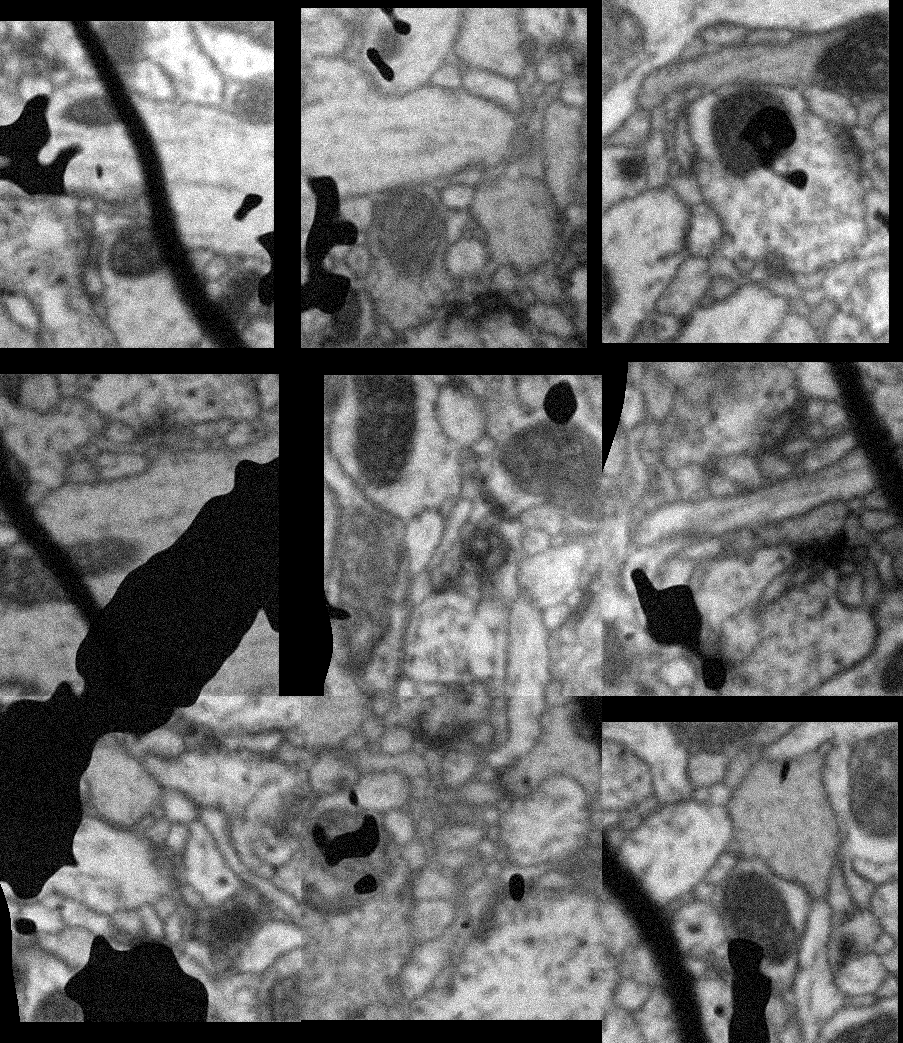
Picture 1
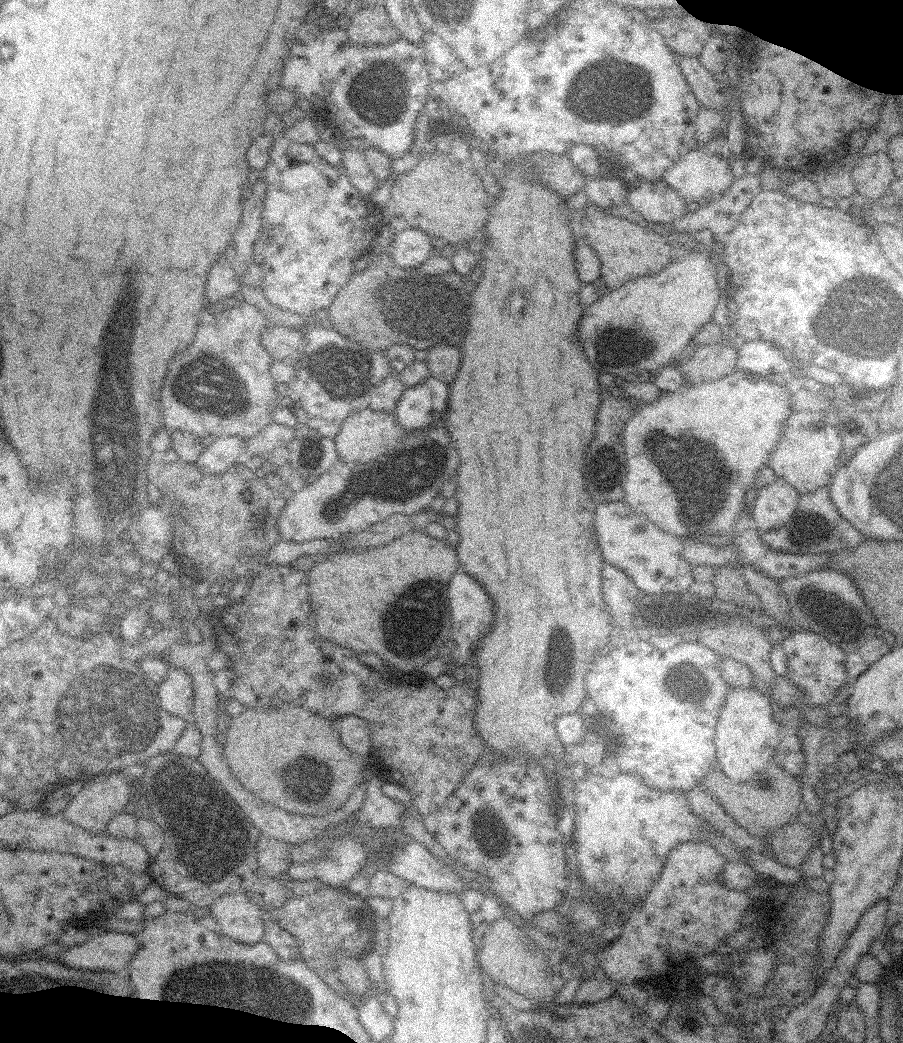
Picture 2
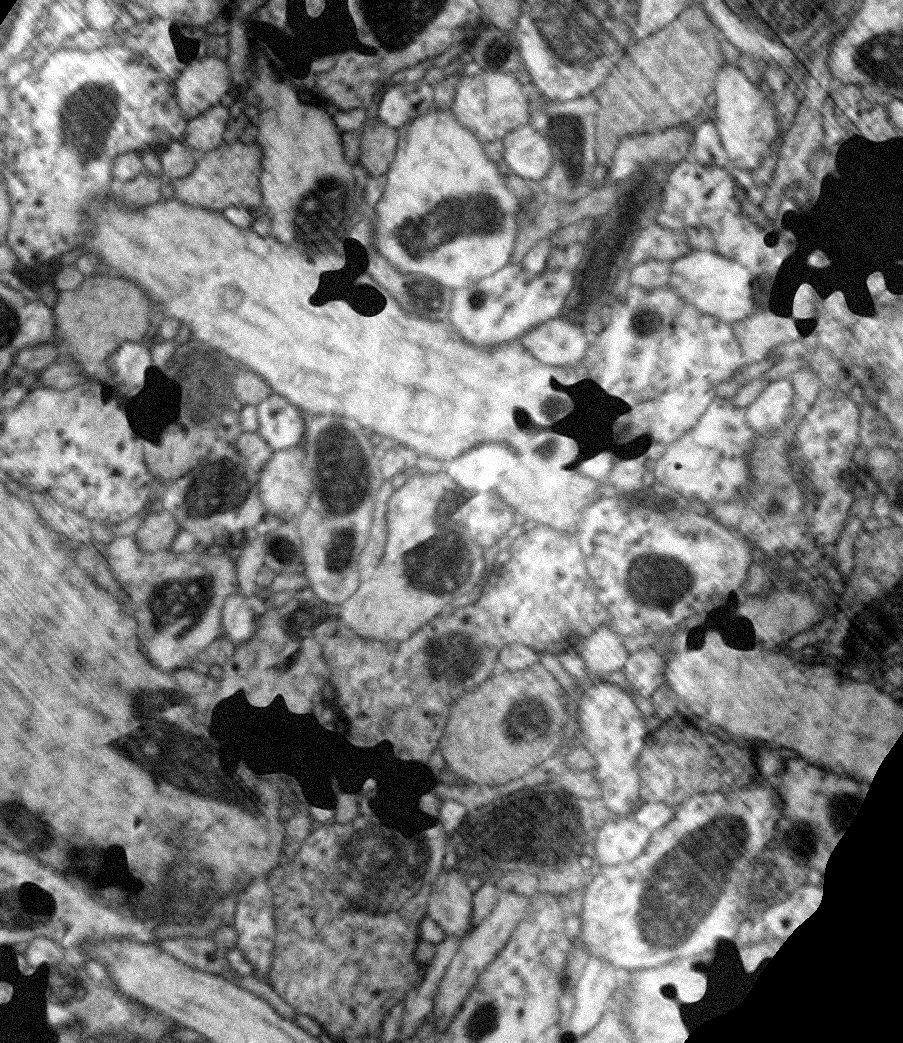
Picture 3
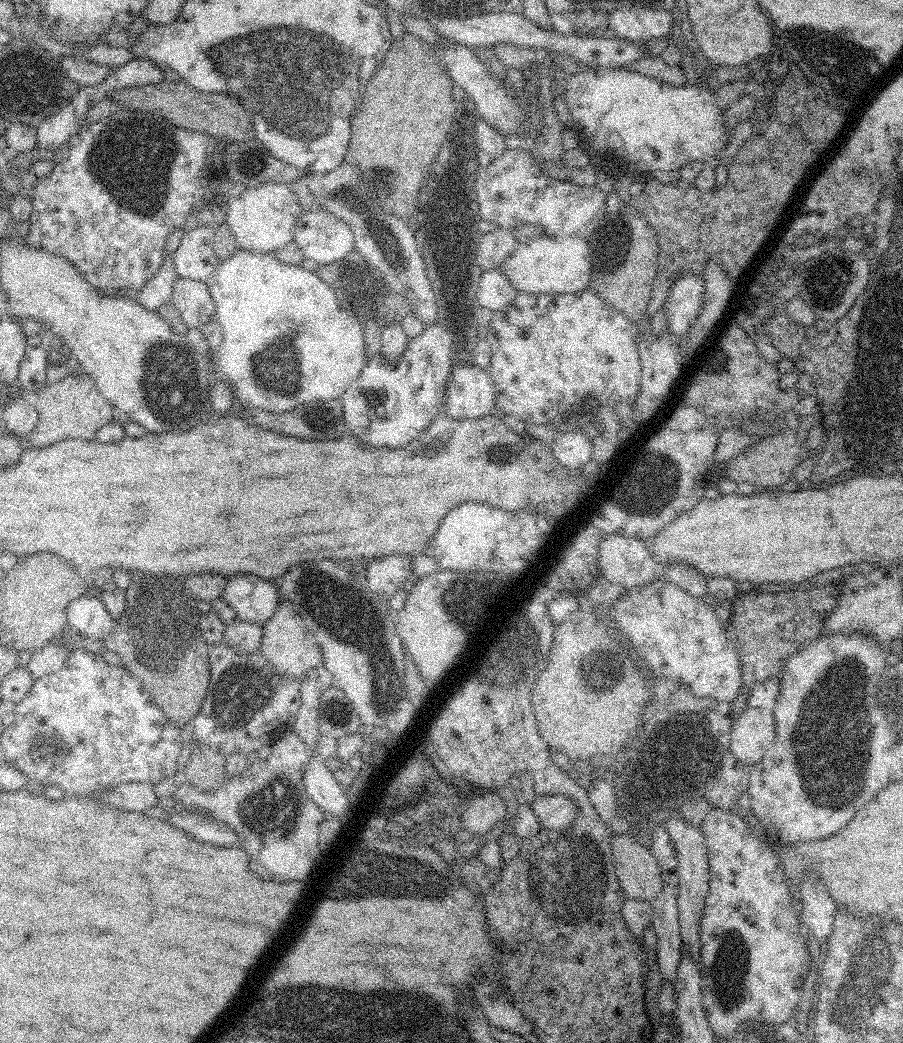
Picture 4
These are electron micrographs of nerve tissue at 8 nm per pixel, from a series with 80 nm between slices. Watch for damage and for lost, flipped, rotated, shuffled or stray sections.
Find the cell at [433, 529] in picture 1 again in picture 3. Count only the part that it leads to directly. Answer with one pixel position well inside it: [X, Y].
[594, 988]

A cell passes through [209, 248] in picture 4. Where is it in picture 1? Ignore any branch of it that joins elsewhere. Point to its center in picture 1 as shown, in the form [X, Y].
[704, 235]

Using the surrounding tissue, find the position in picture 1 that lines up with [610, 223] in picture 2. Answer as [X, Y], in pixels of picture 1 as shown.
[519, 58]

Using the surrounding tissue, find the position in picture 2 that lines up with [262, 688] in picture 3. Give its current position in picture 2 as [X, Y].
[214, 526]

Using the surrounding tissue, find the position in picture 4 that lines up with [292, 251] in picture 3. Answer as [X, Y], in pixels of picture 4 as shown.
[169, 438]

